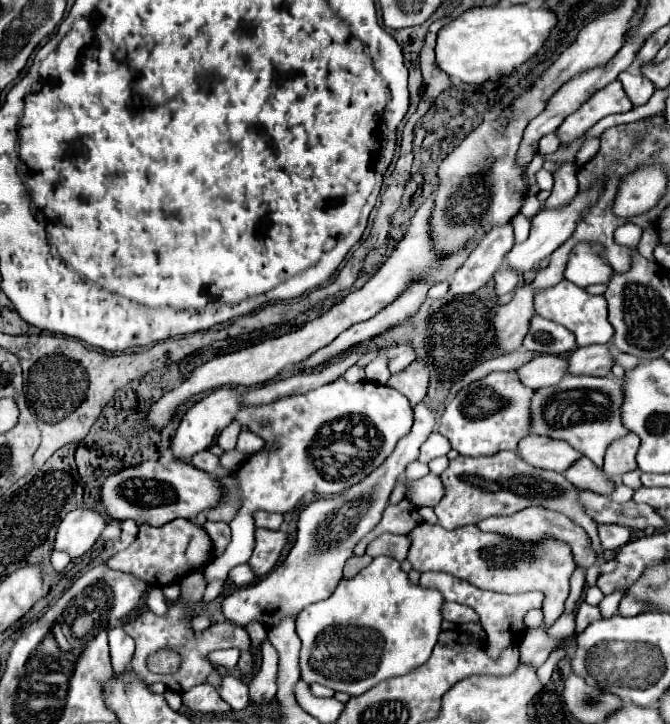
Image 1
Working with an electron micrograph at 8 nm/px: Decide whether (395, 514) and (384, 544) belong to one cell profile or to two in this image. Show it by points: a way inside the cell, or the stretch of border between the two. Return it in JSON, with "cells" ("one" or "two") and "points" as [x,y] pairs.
{"cells":"two","points":[[366,554],[366,548],[369,546],[369,543],[372,543],[377,537],[379,537],[379,535],[385,533],[408,534]]}

